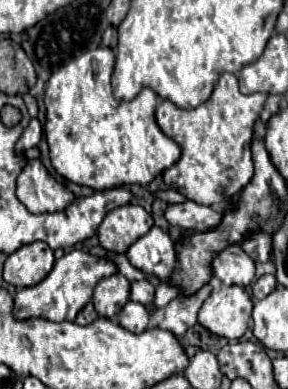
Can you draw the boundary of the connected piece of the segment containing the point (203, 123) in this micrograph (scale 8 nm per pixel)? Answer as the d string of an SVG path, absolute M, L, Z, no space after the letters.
M222 73L212 97L196 109L182 109L172 101L162 101L156 107L156 121L170 139L174 139L182 155L162 173L166 187L180 191L186 199L200 205L220 207L226 197L234 197L252 179L254 163L250 155L252 127L264 107L266 95L242 95L234 73Z

